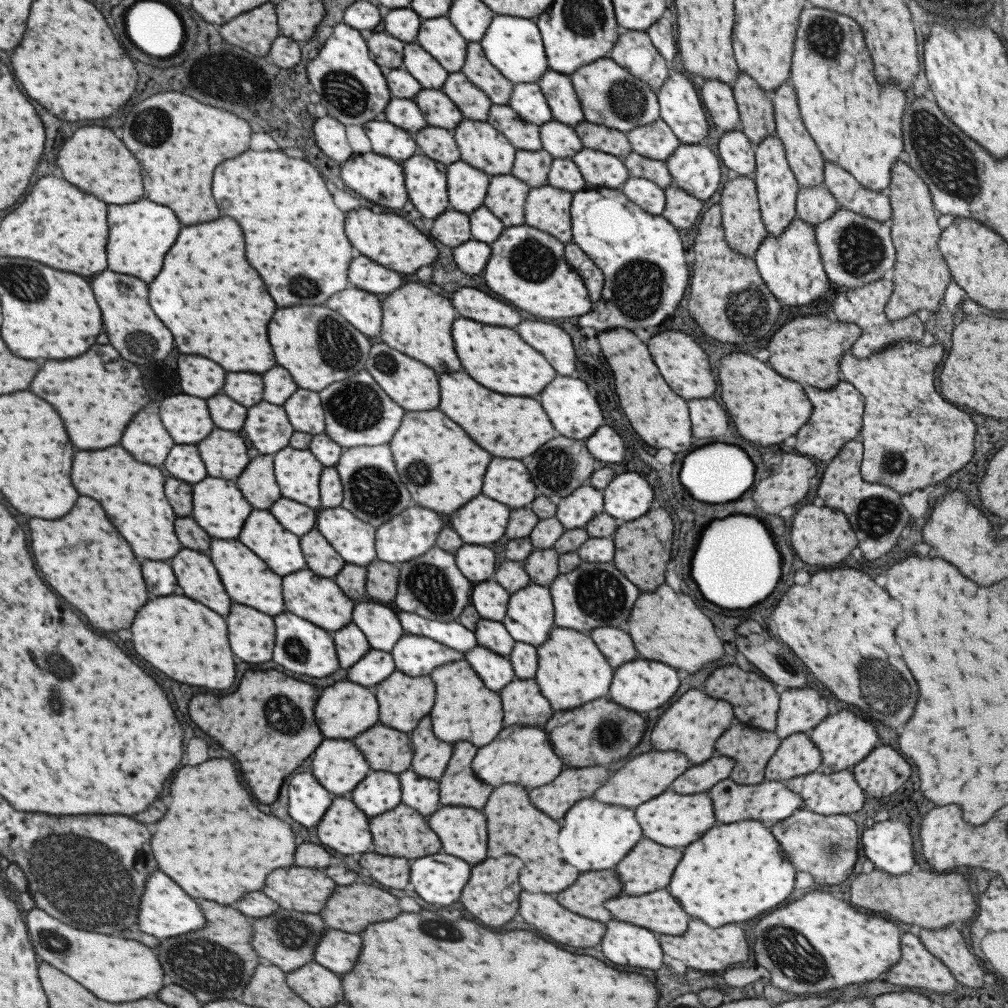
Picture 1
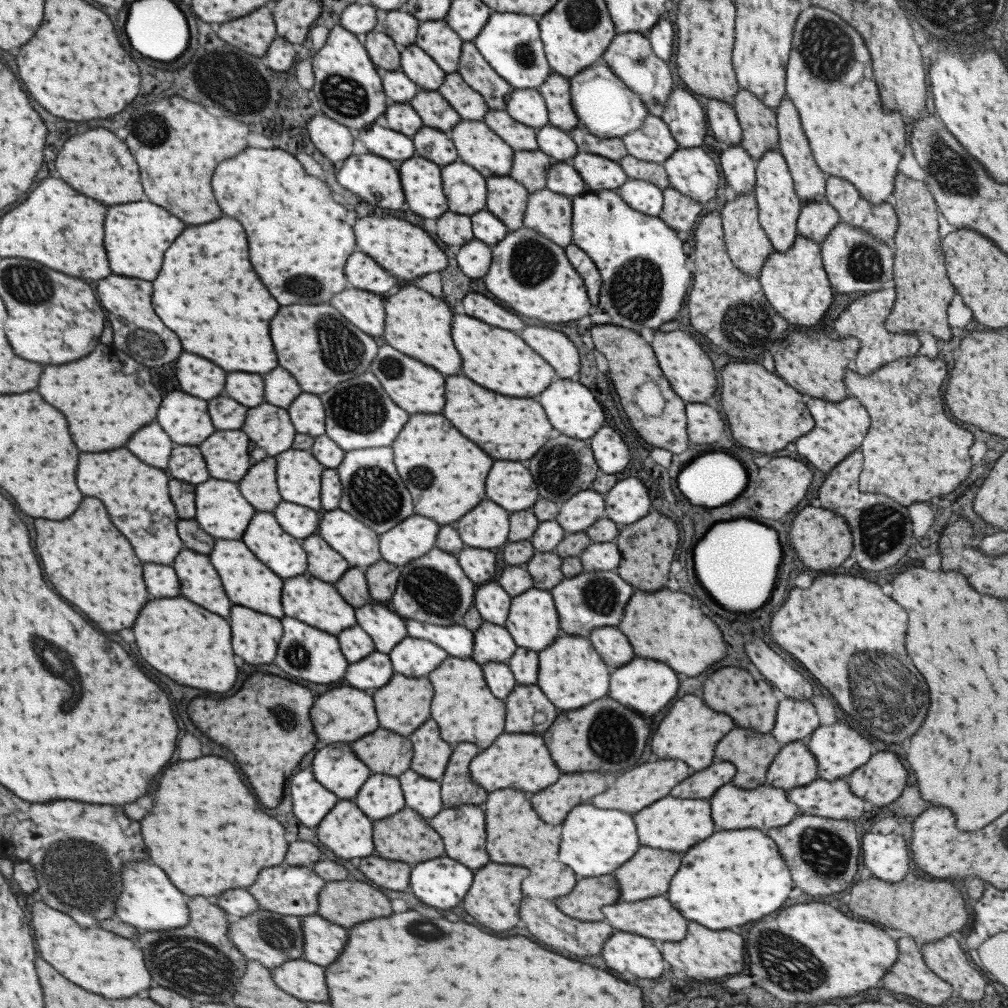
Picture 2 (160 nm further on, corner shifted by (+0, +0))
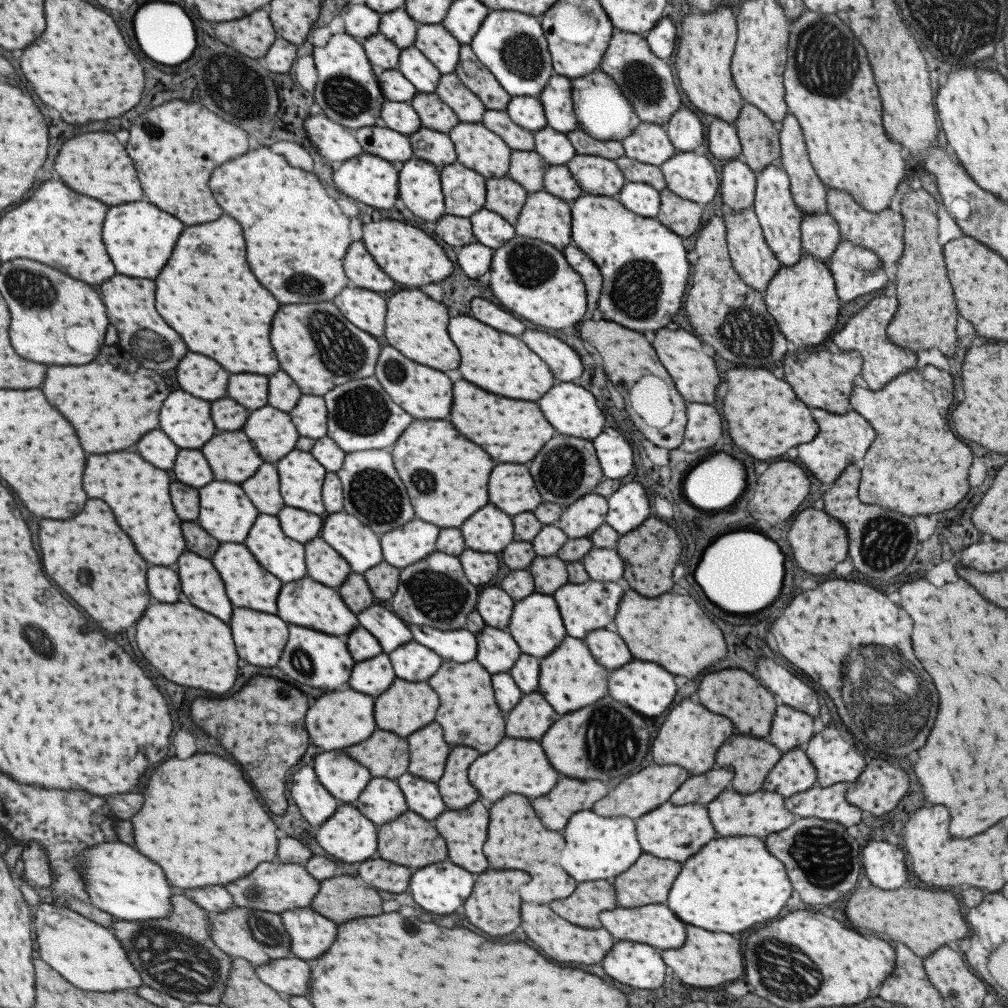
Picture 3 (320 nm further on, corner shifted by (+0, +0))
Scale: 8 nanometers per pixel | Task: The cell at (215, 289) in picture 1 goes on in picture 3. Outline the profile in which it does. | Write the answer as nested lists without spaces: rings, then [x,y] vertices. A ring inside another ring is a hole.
[[[221,216],[215,222],[185,228],[167,260],[167,266],[155,278],[155,310],[163,322],[171,326],[187,344],[189,352],[197,352],[219,362],[227,372],[251,372],[251,374],[273,374],[277,372],[277,360],[269,346],[269,326],[277,310],[275,298],[257,284],[245,262],[245,244],[241,228],[229,216]]]

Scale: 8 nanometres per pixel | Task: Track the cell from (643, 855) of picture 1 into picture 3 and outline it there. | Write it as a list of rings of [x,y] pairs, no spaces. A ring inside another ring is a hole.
[[[641,853],[631,868],[619,878],[610,880],[614,886],[616,904],[621,908],[635,908],[665,902],[671,882],[679,872],[679,862],[667,862]]]

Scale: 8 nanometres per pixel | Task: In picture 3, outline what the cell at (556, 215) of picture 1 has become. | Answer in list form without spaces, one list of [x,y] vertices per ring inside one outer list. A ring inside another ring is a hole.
[[[543,189],[528,193],[514,224],[514,234],[546,242],[562,251],[571,240],[570,202]]]

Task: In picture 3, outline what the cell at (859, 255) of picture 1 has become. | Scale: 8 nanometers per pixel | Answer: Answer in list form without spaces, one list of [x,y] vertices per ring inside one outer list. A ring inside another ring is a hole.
[[[841,237],[827,263],[839,300],[849,302],[887,282],[885,267],[870,250],[853,246]]]

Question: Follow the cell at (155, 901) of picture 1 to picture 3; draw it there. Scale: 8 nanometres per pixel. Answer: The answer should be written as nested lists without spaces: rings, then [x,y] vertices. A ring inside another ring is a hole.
[[[105,842],[83,850],[74,858],[89,902],[115,919],[144,921],[163,918],[170,911],[171,886],[157,864],[121,842]]]

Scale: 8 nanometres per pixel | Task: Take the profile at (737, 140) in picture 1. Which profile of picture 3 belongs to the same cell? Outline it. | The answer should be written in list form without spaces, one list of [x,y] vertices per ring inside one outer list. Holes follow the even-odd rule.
[[[741,158],[727,160],[721,171],[719,182],[722,204],[732,212],[750,208],[754,201],[756,173]]]

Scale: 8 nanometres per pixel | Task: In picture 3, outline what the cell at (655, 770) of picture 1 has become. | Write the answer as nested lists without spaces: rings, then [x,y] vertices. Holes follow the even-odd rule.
[[[647,766],[631,774],[623,782],[619,782],[607,796],[595,802],[590,810],[593,810],[599,817],[639,818],[649,810],[657,808],[659,804],[663,804],[687,778],[689,778],[687,772],[679,766]]]

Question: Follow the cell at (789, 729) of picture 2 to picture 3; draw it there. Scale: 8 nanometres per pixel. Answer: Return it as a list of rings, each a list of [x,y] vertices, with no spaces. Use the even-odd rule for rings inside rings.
[[[776,706],[766,740],[782,753],[804,747],[814,735],[812,719],[790,706]]]

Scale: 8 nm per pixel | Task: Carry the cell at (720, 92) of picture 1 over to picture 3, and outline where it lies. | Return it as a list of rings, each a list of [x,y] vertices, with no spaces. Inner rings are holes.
[[[715,118],[707,126],[707,144],[711,155],[719,160],[731,160],[741,157],[740,142],[733,123]]]

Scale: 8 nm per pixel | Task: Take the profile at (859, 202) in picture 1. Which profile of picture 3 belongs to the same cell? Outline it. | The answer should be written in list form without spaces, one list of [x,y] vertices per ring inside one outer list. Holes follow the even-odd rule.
[[[827,190],[826,213],[836,220],[840,236],[853,246],[862,246],[875,254],[883,267],[888,267],[897,261],[903,250],[903,219],[889,207],[879,213],[869,213],[859,206],[850,194],[844,190]]]

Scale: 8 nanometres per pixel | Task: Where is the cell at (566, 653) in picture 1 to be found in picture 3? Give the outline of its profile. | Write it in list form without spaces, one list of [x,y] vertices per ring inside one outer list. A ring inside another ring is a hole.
[[[563,637],[555,650],[539,659],[538,668],[541,686],[537,686],[537,692],[551,704],[557,714],[587,706],[603,698],[607,692],[607,670],[593,660],[587,646],[577,638]]]

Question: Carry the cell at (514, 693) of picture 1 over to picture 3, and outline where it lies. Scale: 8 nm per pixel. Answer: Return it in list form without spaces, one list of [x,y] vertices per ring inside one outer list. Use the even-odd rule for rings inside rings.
[[[525,694],[505,716],[505,736],[539,740],[559,716],[539,694]]]

